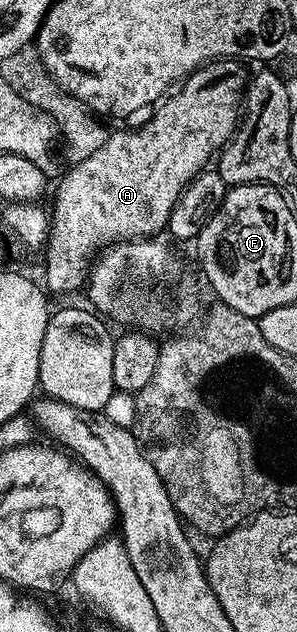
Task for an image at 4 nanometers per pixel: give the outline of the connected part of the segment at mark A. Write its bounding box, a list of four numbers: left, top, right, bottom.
[53,58,249,253]

